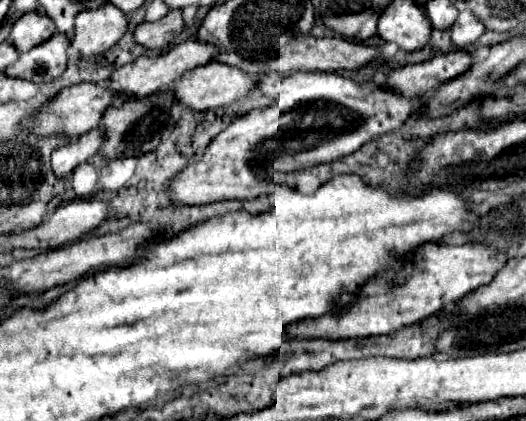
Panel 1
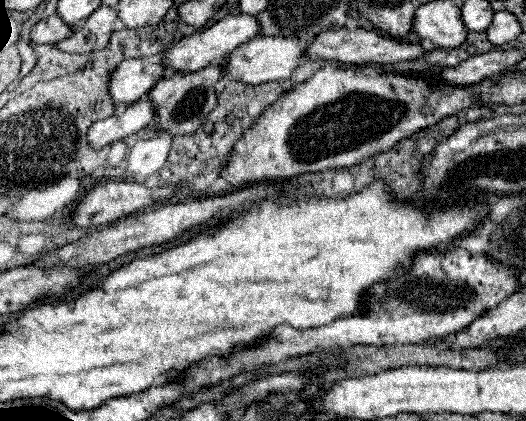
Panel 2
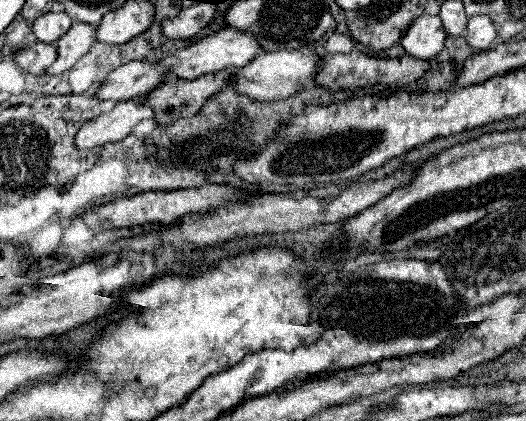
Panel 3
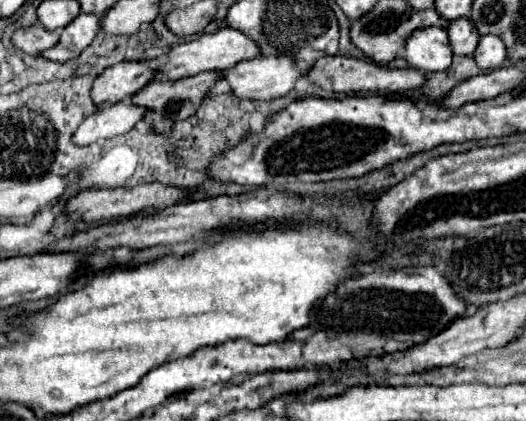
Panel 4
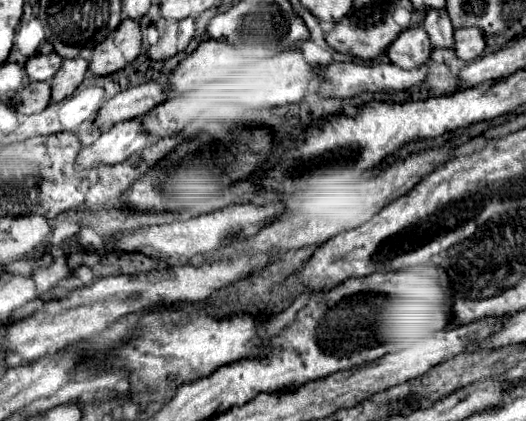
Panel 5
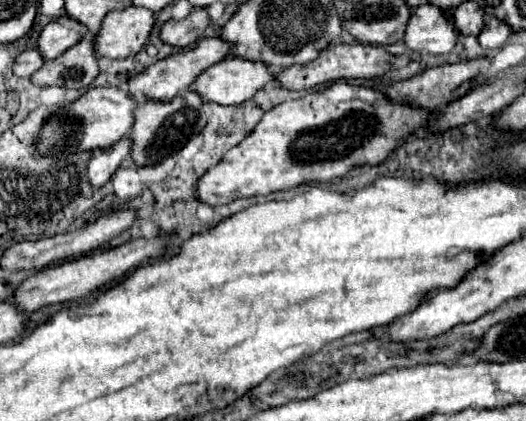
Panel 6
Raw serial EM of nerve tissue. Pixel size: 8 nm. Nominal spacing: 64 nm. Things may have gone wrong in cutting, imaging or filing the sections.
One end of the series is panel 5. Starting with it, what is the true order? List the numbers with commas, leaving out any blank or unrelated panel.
5, 3, 4, 2, 1, 6

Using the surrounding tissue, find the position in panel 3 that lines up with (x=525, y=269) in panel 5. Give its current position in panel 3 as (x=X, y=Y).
(x=521, y=257)

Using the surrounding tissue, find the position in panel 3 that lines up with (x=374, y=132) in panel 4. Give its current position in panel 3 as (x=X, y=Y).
(x=371, y=135)

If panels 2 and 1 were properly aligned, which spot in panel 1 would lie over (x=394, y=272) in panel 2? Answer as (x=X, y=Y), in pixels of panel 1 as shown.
(x=356, y=265)

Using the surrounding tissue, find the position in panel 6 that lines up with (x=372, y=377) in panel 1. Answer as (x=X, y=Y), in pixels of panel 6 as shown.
(x=424, y=382)

